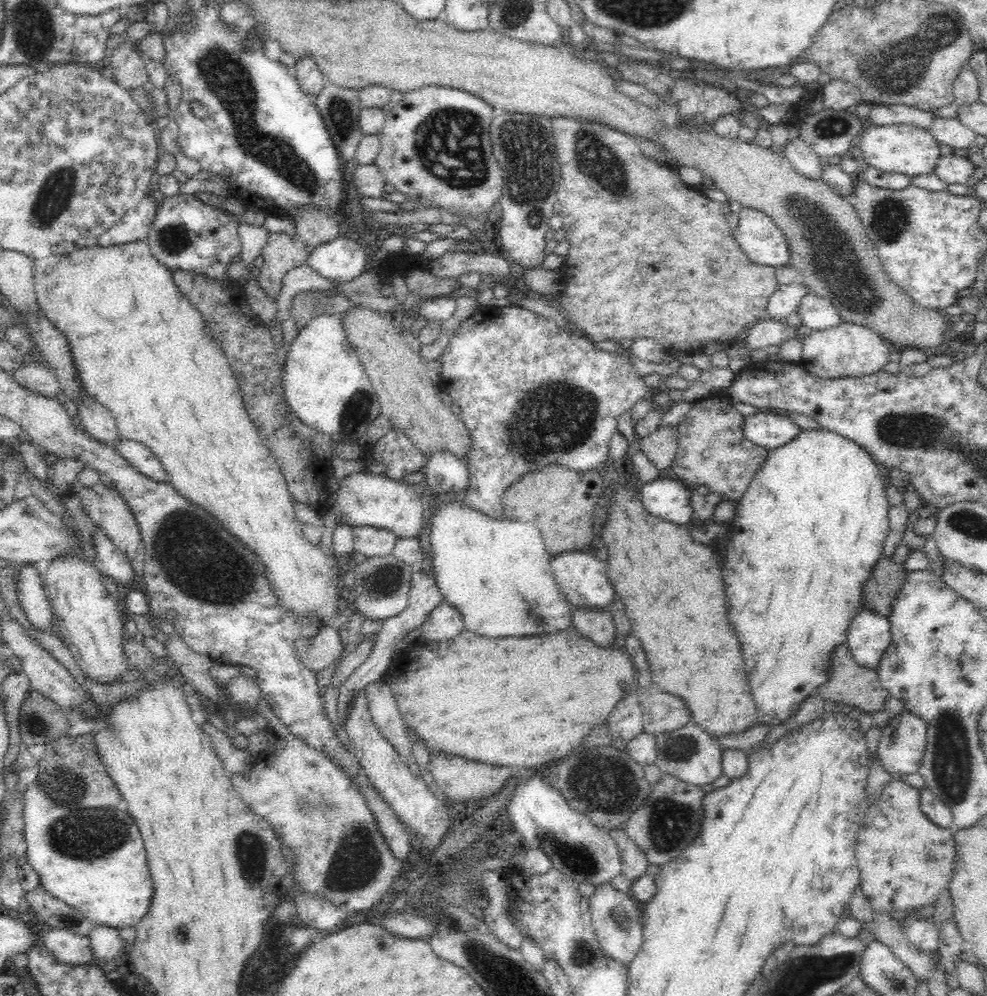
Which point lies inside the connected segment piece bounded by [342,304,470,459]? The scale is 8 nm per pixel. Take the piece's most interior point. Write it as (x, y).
(407, 396)

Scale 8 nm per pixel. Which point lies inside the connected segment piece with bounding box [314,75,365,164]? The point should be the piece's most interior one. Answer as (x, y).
(339, 107)

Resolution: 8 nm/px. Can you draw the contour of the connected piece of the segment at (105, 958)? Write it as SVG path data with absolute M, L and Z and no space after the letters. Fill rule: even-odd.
M95 925L88 937L95 965L102 966L117 960L124 944L119 929Z

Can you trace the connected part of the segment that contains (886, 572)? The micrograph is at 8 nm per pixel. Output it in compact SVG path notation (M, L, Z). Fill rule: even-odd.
M880 555L872 568L872 574L862 582L864 605L888 617L892 601L902 588L906 575L906 570L898 568L898 564L890 556Z

